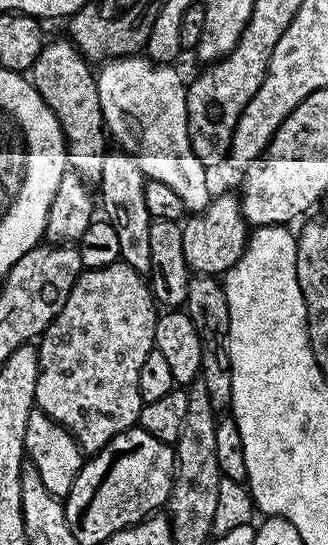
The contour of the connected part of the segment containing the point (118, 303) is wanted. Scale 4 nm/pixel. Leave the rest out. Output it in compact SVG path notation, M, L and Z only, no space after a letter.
M119 259L108 266L96 267L95 269L83 268L82 274L78 276L72 287L72 291L68 291L68 303L64 303L60 315L56 315L54 322L46 328L45 333L37 342L38 378L36 379L36 395L34 396L35 406L41 409L44 415L51 417L57 425L63 425L73 435L74 442L77 443L83 454L99 453L113 437L138 425L138 416L144 404L138 386L140 367L143 365L144 359L148 359L148 355L154 349L154 336L156 335L156 323L159 316L160 309L155 302L154 294L151 293L151 286L148 284L147 278Z

